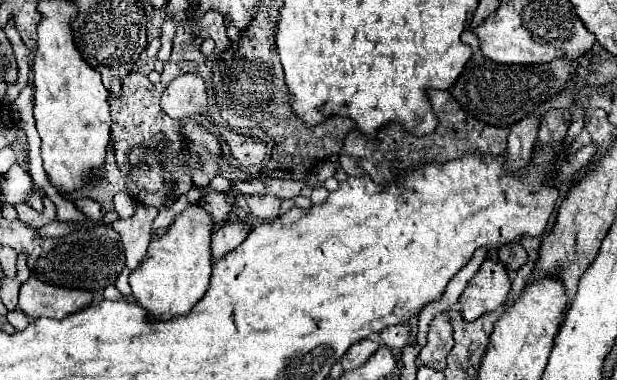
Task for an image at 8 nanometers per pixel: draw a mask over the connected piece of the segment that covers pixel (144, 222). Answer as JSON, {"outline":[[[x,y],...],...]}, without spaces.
{"outline":[[[138,204],[136,214],[128,220],[116,220],[112,224],[114,230],[122,236],[124,252],[126,252],[126,268],[136,270],[142,258],[146,256],[146,248],[150,244],[150,226],[156,218],[158,210],[154,206]]]}

